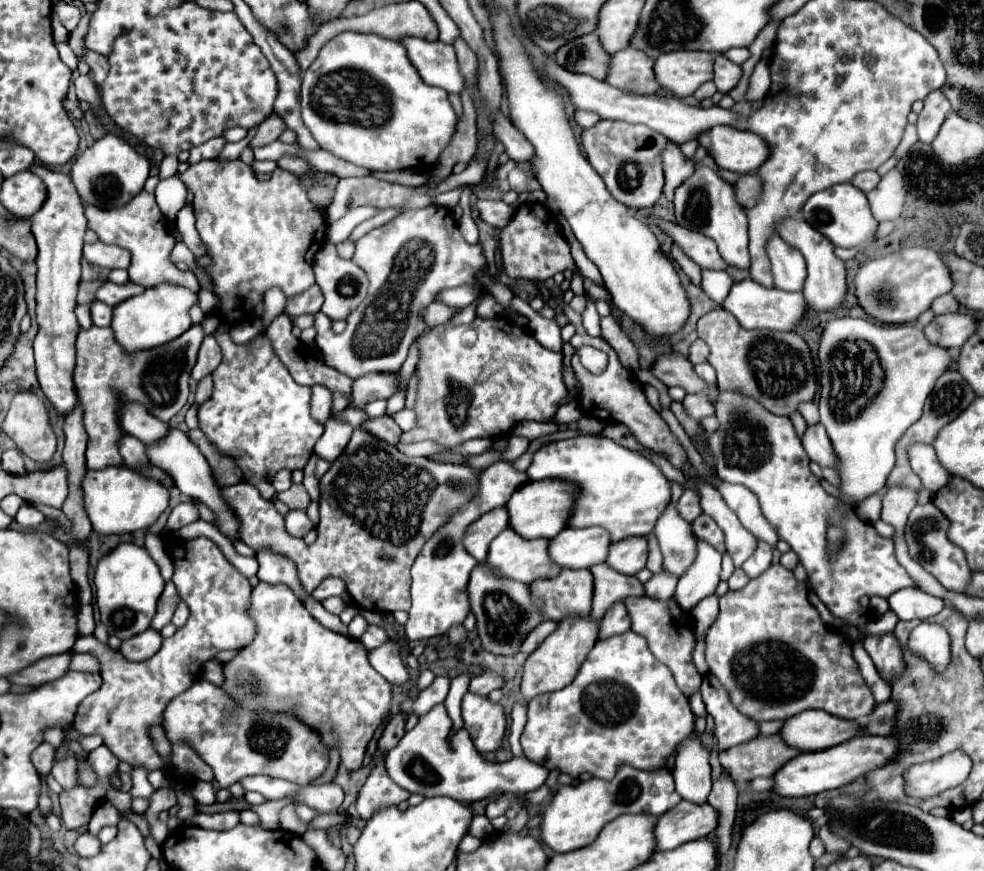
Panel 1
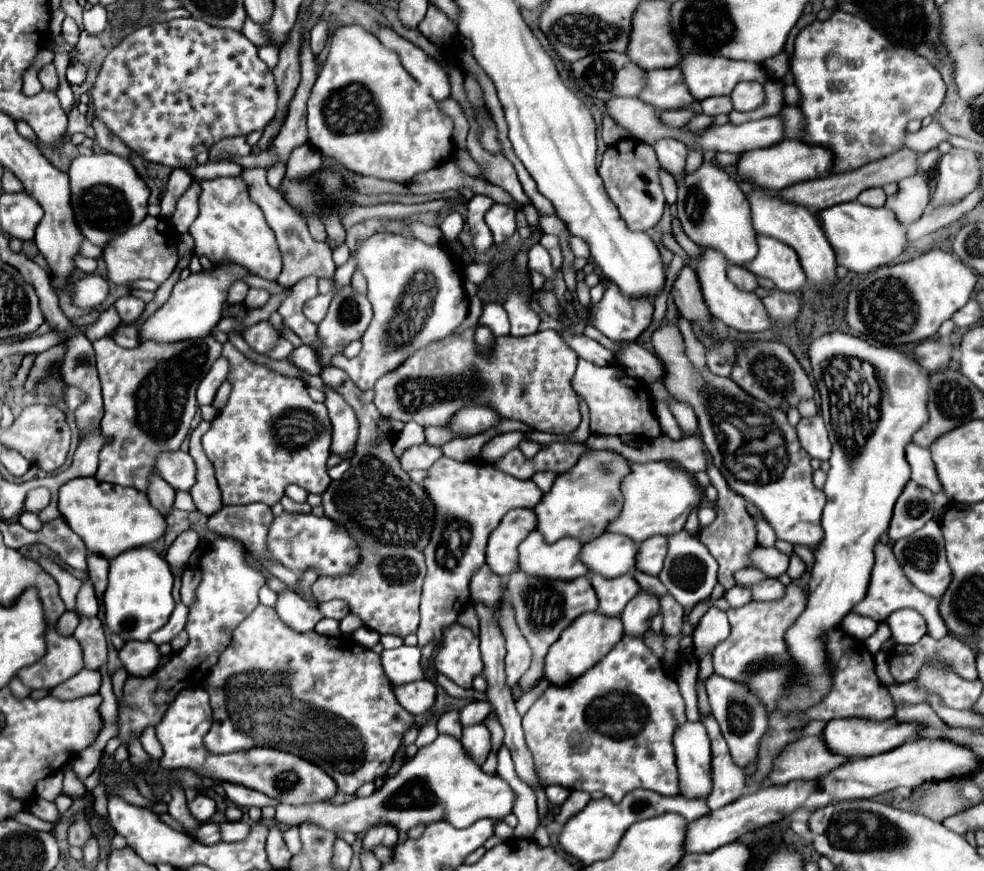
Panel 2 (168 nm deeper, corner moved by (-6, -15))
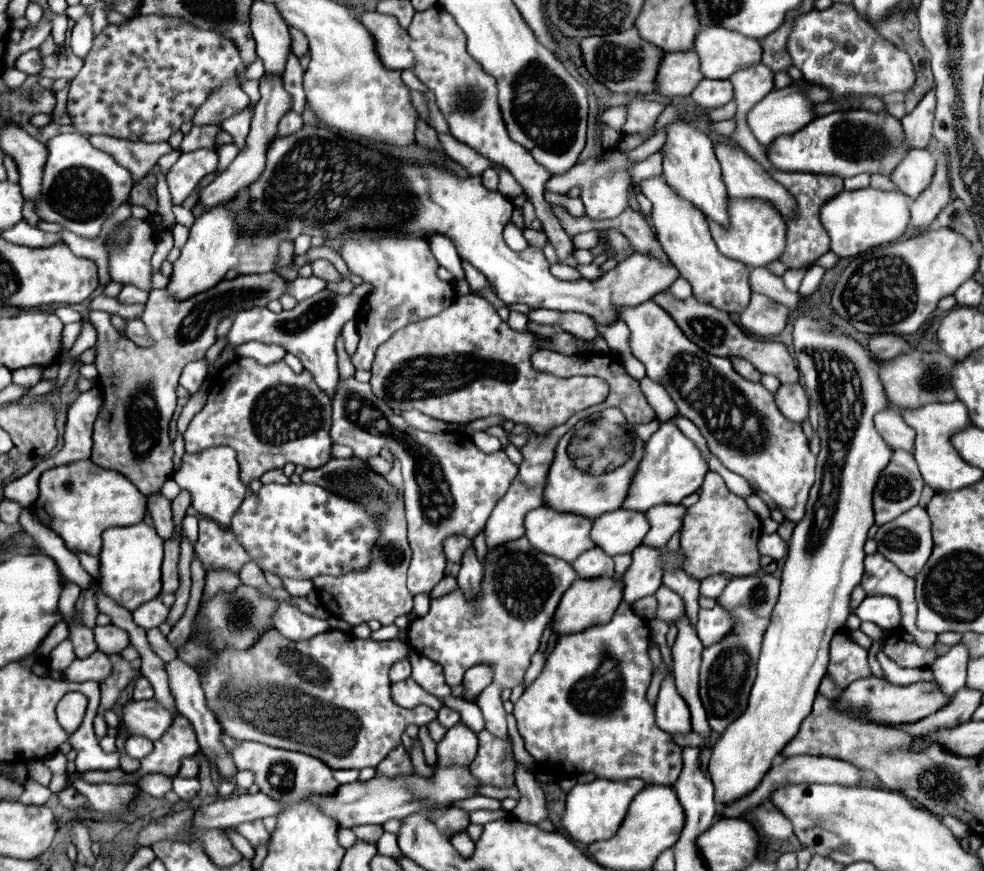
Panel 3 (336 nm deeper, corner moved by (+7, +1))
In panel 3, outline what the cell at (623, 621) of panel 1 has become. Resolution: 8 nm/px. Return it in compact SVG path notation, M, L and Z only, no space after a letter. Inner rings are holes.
M645 544L635 548L633 564L623 576L625 582L623 600L627 604L633 604L643 596L655 594L655 590L661 586L663 564L659 560L661 560L661 550L649 548Z

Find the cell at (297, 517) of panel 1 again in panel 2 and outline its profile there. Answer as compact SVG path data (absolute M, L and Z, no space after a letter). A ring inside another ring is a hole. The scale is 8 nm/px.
M288 514L274 518L268 532L270 554L286 568L294 572L304 572L308 566L314 566L320 576L344 574L358 560L356 542L348 536L348 532L326 516L318 518L314 514Z

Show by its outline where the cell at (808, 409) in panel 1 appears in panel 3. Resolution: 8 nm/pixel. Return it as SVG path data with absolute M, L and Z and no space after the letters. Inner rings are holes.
M661 292L653 296L653 302L657 302L663 310L669 312L669 316L677 322L677 326L683 330L683 334L697 344L699 348L703 348L705 352L713 354L713 356L739 356L749 360L759 372L763 374L775 374L783 384L793 384L799 380L799 372L795 368L793 358L789 356L787 348L779 342L761 342L755 340L753 336L747 336L731 318L727 312L713 308L707 302L697 300L695 296L687 298L687 300L679 300L675 296L671 296L669 292Z

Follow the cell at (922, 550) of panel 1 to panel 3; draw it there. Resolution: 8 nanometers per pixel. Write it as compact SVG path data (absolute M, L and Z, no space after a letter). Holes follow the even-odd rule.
M915 506L909 512L901 514L899 518L879 526L879 530L875 534L875 542L877 542L877 552L883 554L889 562L893 562L901 572L905 572L911 578L917 576L917 572L923 568L923 564L931 556L931 548L933 548L931 522L929 522L925 508Z

